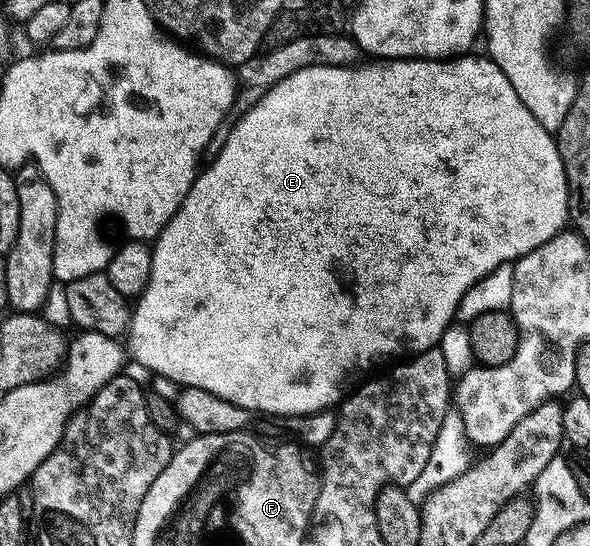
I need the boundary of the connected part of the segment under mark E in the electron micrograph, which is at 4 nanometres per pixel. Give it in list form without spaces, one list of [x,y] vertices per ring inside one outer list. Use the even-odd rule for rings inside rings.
[[[461,54],[446,60],[386,60],[380,58],[375,62],[368,62],[372,64],[366,65],[365,68],[339,64],[311,64],[300,70],[294,70],[292,74],[282,78],[274,87],[268,89],[260,99],[264,104],[280,104],[280,164],[252,164],[252,172],[240,172],[240,132],[256,132],[256,112],[249,107],[243,113],[244,117],[229,128],[228,137],[225,138],[220,153],[205,168],[203,165],[197,171],[196,180],[190,186],[186,198],[178,206],[176,213],[168,219],[166,226],[157,234],[151,245],[150,278],[146,282],[144,291],[135,301],[132,308],[132,321],[128,323],[126,341],[128,340],[129,354],[142,367],[149,368],[156,376],[170,378],[178,386],[210,390],[210,394],[218,394],[218,398],[226,398],[226,402],[234,402],[238,406],[248,409],[249,413],[265,412],[268,416],[308,416],[311,412],[319,414],[324,409],[331,409],[333,406],[339,405],[349,389],[361,379],[359,376],[363,372],[370,371],[375,364],[380,364],[383,360],[390,359],[391,356],[404,358],[409,354],[417,354],[437,347],[442,334],[453,323],[463,295],[475,283],[486,278],[496,267],[502,266],[503,263],[517,261],[521,256],[530,253],[536,247],[542,246],[546,241],[565,231],[568,220],[568,179],[564,174],[562,158],[556,155],[555,147],[550,146],[549,132],[540,125],[538,118],[534,118],[534,114],[530,114],[530,110],[526,110],[522,98],[518,98],[518,94],[514,94],[514,86],[510,86],[510,80],[506,78],[506,74],[502,74],[500,67],[491,63],[487,55],[472,55]]]

